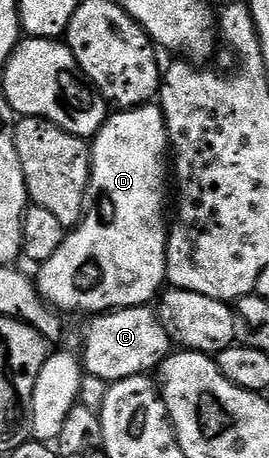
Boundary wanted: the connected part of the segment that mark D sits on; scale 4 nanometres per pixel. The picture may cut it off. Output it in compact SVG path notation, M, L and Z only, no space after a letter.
M150 103L138 105L136 109L121 109L114 112L114 115L106 116L105 125L97 132L97 136L92 138L91 152L89 154L89 192L87 194L87 204L83 210L83 216L76 227L70 228L66 232L63 243L51 259L40 262L38 273L35 273L35 284L41 297L52 308L62 314L85 313L84 315L96 315L107 313L114 309L130 309L136 305L149 305L150 302L162 292L166 284L165 272L167 271L167 243L169 235L167 232L167 217L165 221L165 173L167 177L167 158L170 156L169 136L165 126L165 116L160 104Z

